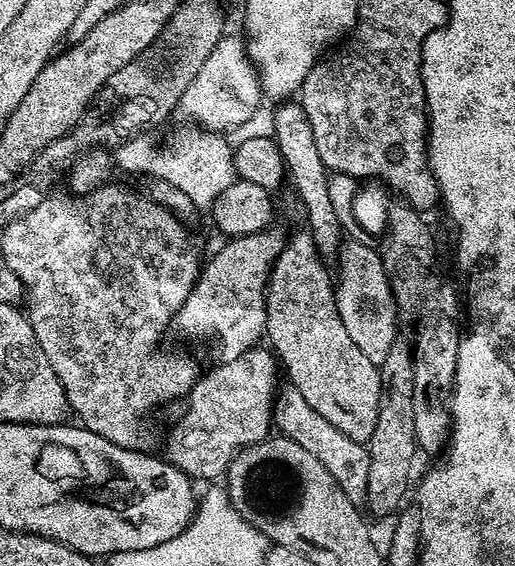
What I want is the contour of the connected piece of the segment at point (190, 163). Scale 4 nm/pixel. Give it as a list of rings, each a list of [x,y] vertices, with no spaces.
[[[193,126],[191,128],[185,128],[183,129],[179,136],[176,138],[173,146],[171,148],[163,148],[159,152],[155,153],[153,156],[153,140],[150,137],[151,134],[147,132],[142,132],[140,134],[137,134],[133,138],[129,138],[128,141],[121,143],[119,146],[114,147],[114,150],[112,151],[113,156],[113,164],[114,167],[121,173],[127,172],[129,174],[137,174],[139,172],[143,172],[145,174],[149,174],[153,172],[155,175],[153,175],[158,181],[167,182],[171,184],[172,187],[179,188],[181,192],[186,193],[187,198],[191,200],[191,202],[194,204],[194,207],[197,207],[198,209],[205,208],[208,209],[209,207],[212,207],[212,204],[215,199],[218,198],[220,192],[223,192],[224,189],[229,188],[233,182],[237,180],[236,177],[236,170],[234,168],[234,160],[233,160],[233,148],[231,144],[229,143],[228,139],[226,137],[223,137],[220,133],[215,133],[210,130],[202,129],[197,126]]]

